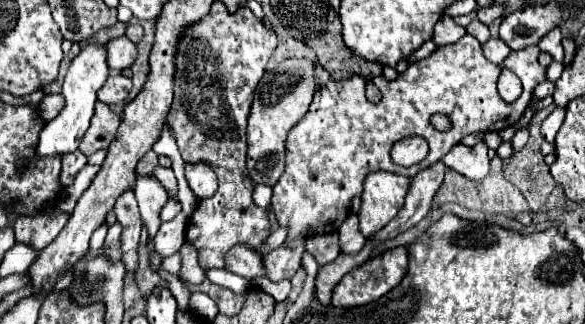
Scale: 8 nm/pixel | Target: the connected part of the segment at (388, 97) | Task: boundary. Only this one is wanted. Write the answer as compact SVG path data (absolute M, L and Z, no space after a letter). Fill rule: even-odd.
M465 34L455 44L437 46L431 56L409 64L409 68L403 74L399 74L397 80L387 80L383 74L371 78L373 84L381 90L381 102L379 104L371 104L365 98L367 80L361 74L353 74L347 80L333 80L331 78L327 84L319 86L315 96L313 96L313 102L309 106L309 112L287 134L285 172L279 178L279 182L273 186L273 198L271 198L273 212L277 216L279 226L289 230L285 242L289 244L289 242L295 242L295 240L305 240L305 238L315 236L315 234L333 234L333 232L337 232L339 226L349 216L351 200L355 196L361 196L363 180L373 170L387 170L387 172L403 174L403 176L411 178L419 170L431 166L433 162L439 162L465 136L469 136L473 132L499 132L499 130L503 130L507 126L513 126L523 116L525 108L529 106L533 88L537 84L541 84L543 80L547 80L547 68L539 64L539 52L541 52L539 46L523 48L519 52L513 50L499 66L499 64L489 62L483 56L483 50L481 50L481 44L479 44L477 38L473 38L471 34ZM501 68L511 70L523 82L523 94L513 104L507 104L497 92L497 78L501 74ZM435 112L447 114L451 118L451 122L453 122L453 128L447 130L447 132L435 130L429 124L429 118ZM405 136L423 136L429 142L427 158L423 162L411 166L411 168L403 168L403 166L393 164L391 156L389 156L393 144L397 140L405 138Z

